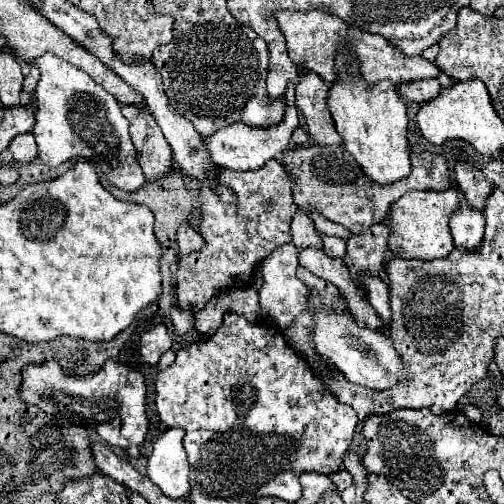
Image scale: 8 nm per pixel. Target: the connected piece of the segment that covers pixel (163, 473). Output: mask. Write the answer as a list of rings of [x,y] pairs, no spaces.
[[[169,428],[161,434],[153,444],[153,454],[147,458],[147,478],[161,488],[161,492],[169,498],[187,498],[189,496],[189,462],[183,450],[183,428]]]

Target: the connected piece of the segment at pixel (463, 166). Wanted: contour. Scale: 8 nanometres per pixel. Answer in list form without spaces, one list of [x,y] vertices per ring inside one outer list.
[[[459,162],[455,166],[455,180],[457,180],[459,190],[467,198],[467,202],[475,210],[483,212],[485,204],[487,204],[487,198],[493,192],[493,186],[491,186],[491,182],[487,182],[487,178],[483,178],[479,168],[469,164],[469,162]]]

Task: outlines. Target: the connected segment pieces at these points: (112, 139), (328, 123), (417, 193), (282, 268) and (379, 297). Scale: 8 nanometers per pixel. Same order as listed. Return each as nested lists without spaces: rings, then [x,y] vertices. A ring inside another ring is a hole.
[[[53,54],[39,56],[31,66],[41,72],[35,88],[37,116],[33,126],[41,162],[55,168],[65,160],[85,158],[97,162],[99,170],[117,188],[127,192],[139,190],[139,186],[145,184],[145,176],[137,160],[137,150],[129,138],[129,120],[121,114],[119,102],[79,68]]]
[[[307,72],[295,88],[297,108],[303,112],[307,130],[315,144],[341,144],[341,136],[335,130],[335,122],[327,106],[331,86],[333,84],[327,80],[315,76],[315,72]]]
[[[451,184],[447,190],[409,190],[391,204],[391,238],[389,246],[399,258],[437,260],[453,250],[449,218],[459,210],[459,190]]]
[[[293,244],[279,246],[279,250],[273,250],[261,264],[263,286],[259,290],[259,298],[261,298],[263,318],[275,324],[279,330],[287,328],[303,310],[307,310],[307,288],[297,278],[298,266],[298,249]]]
[[[363,276],[365,280],[365,288],[369,290],[369,304],[375,308],[377,316],[381,318],[385,332],[391,330],[391,304],[389,304],[389,288],[381,278],[371,278],[371,276]]]

